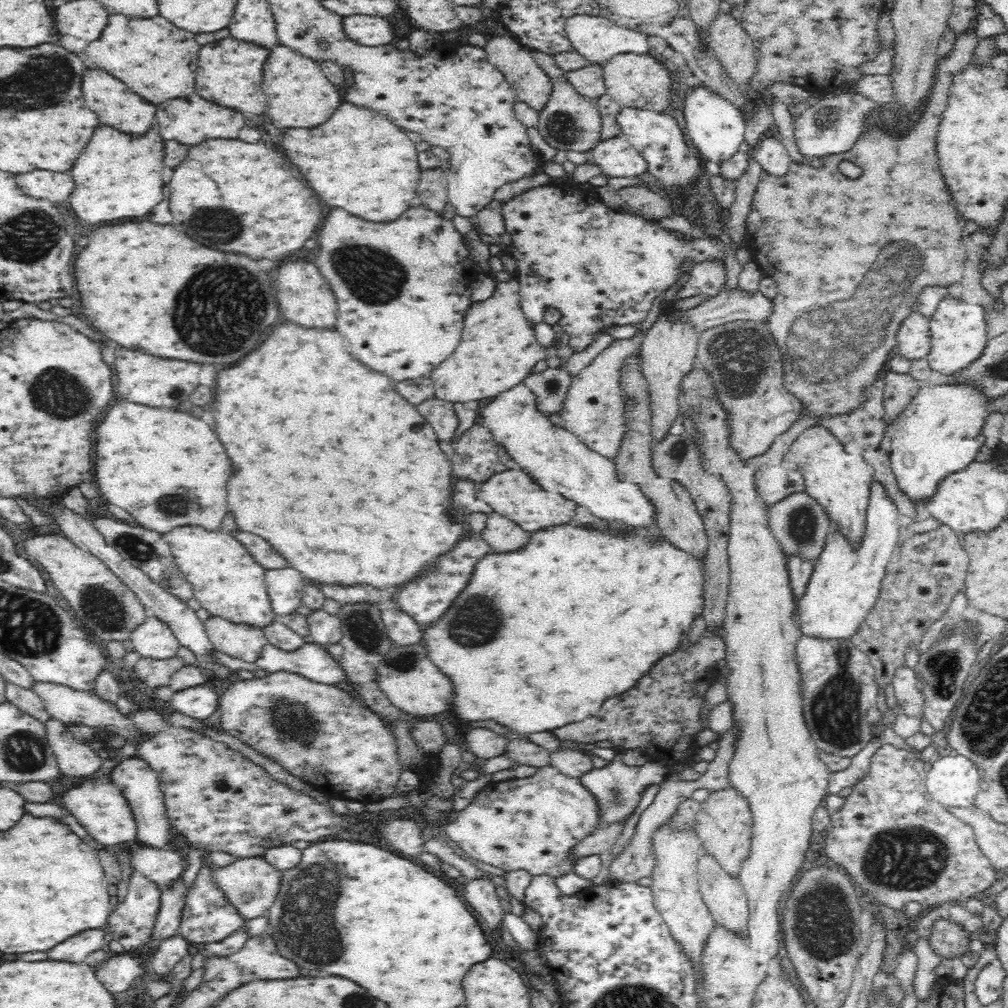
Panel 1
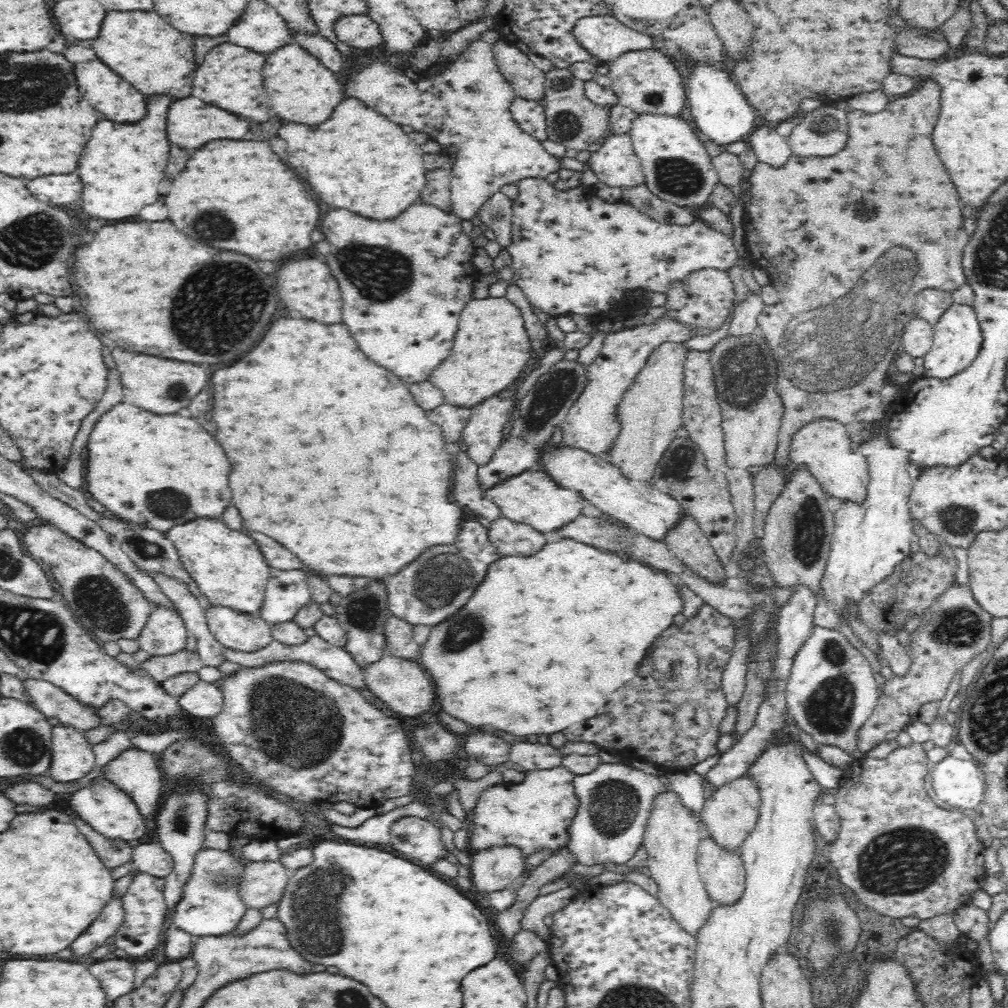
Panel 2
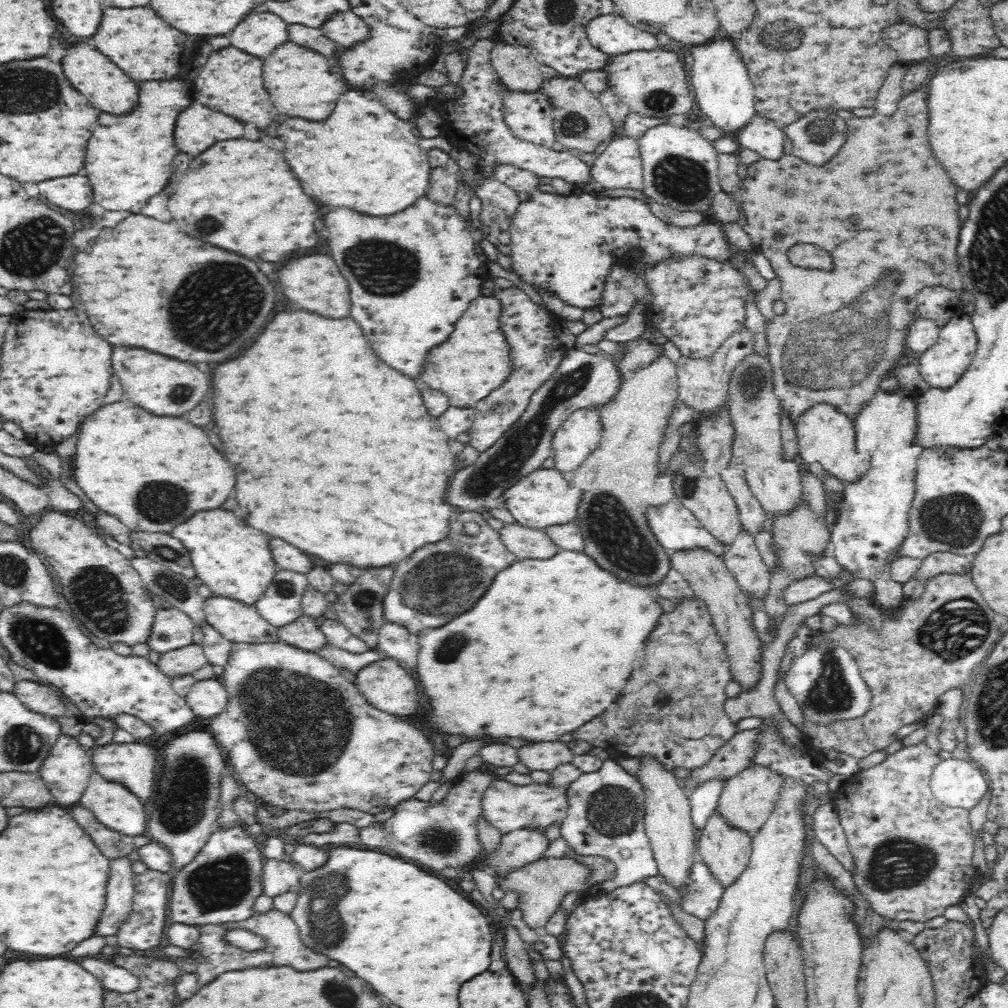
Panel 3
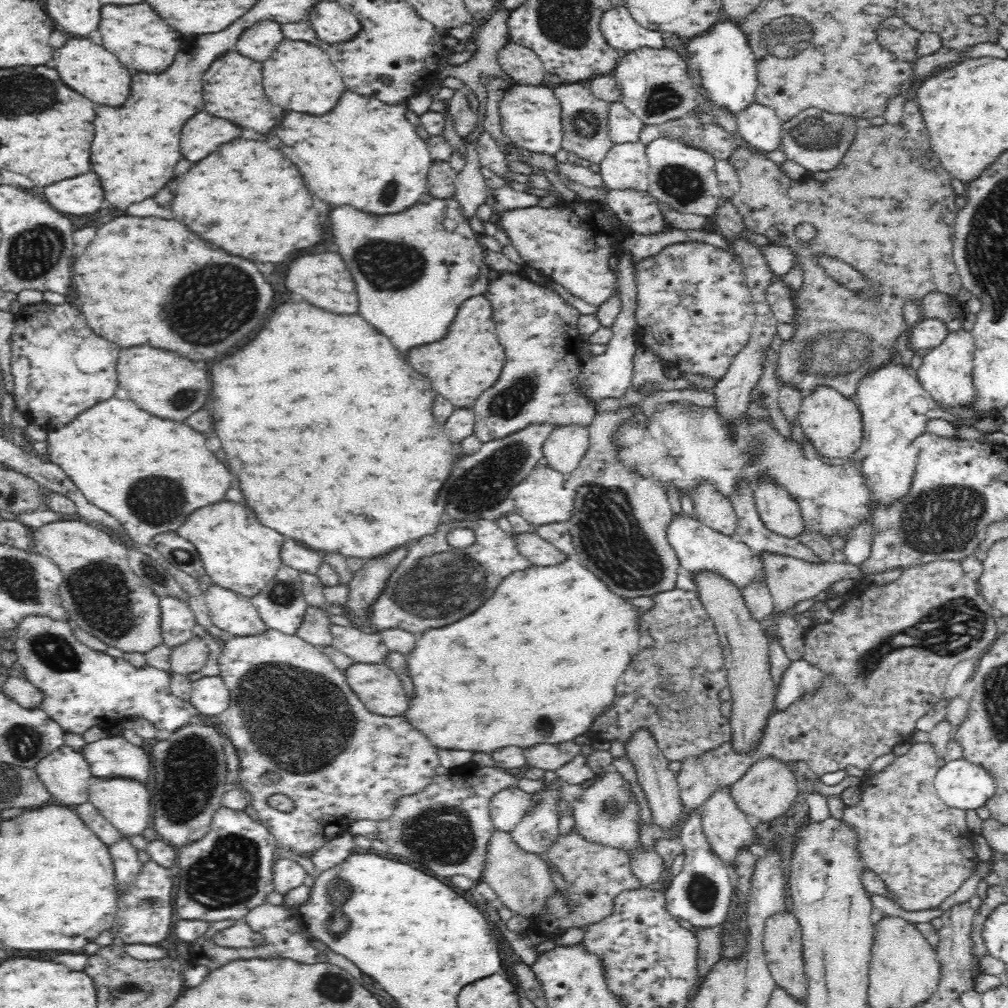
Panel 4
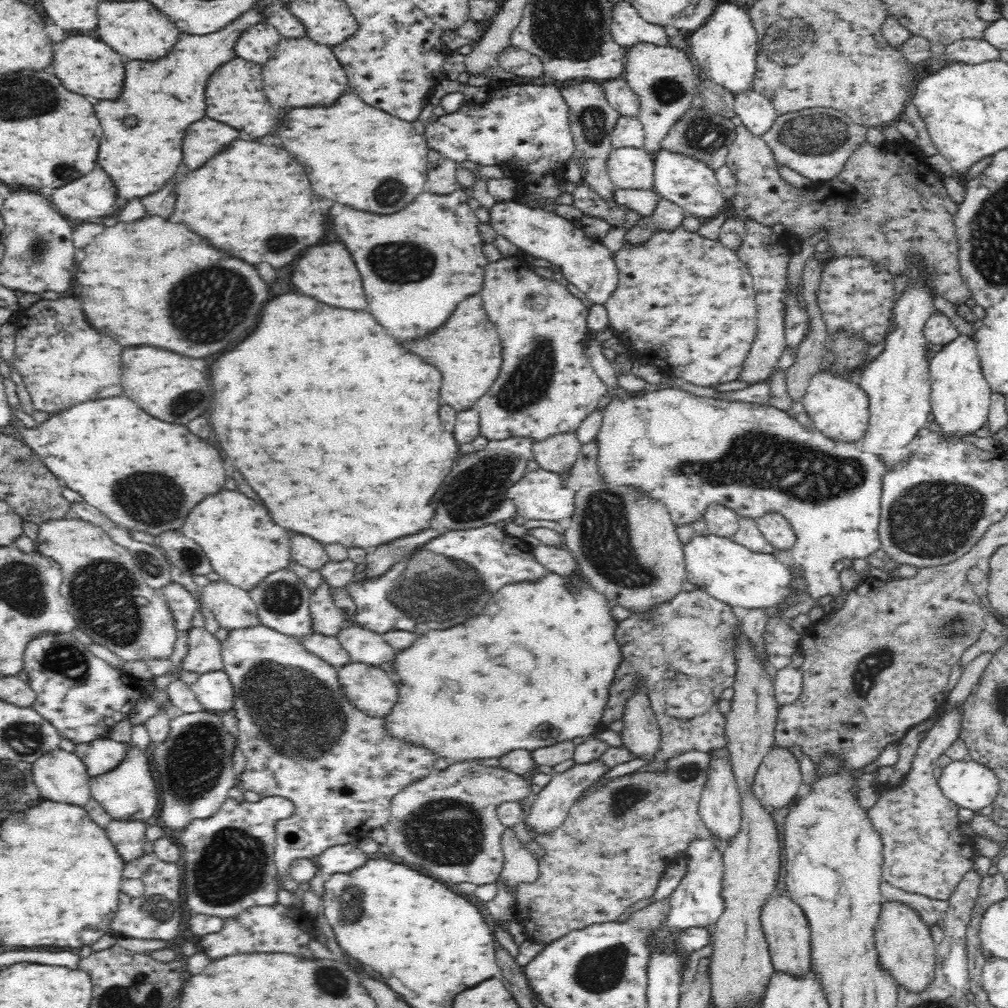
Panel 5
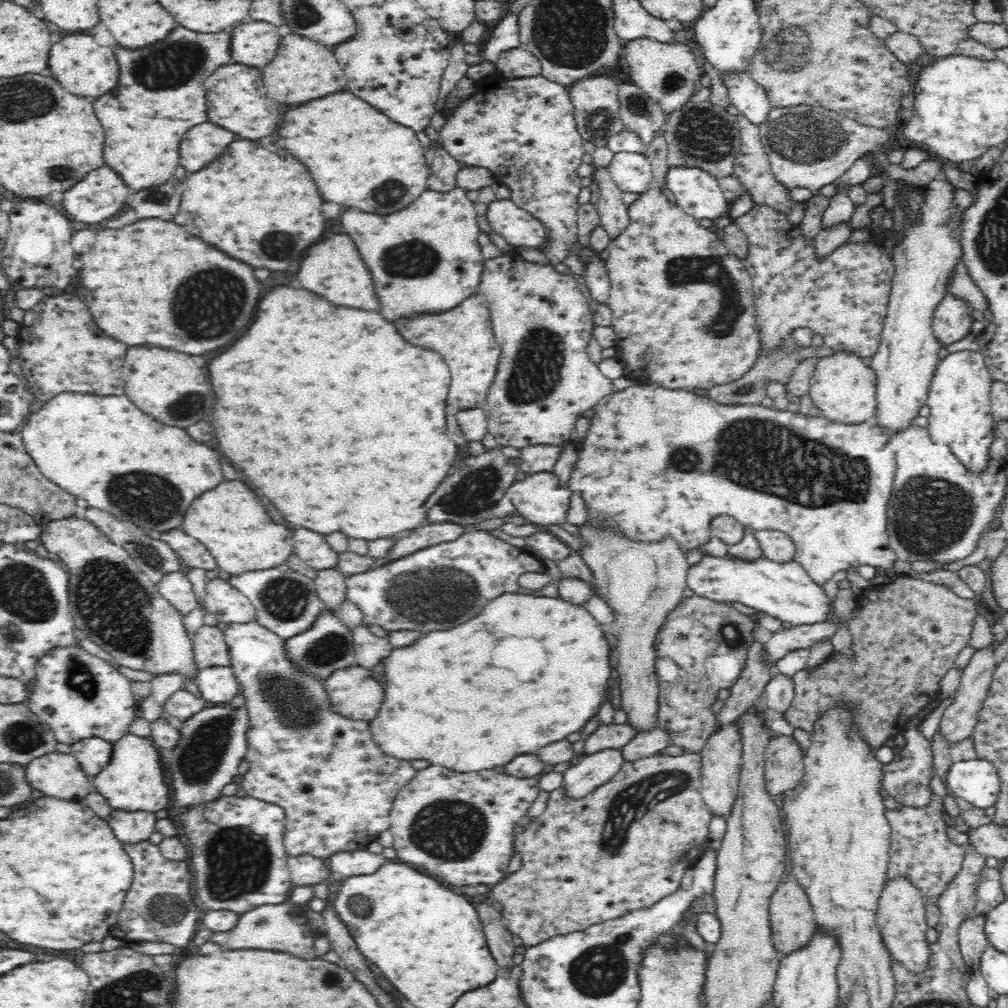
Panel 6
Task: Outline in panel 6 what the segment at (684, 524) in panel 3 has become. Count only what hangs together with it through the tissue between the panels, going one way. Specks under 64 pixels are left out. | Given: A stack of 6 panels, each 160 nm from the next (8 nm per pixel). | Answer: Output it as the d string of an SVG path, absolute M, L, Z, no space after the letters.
M704 552L696 564L688 567L687 587L698 596L721 603L736 602L794 626L824 622L832 610L830 598L822 587L816 586L802 566L793 560L778 562L764 556L746 559L728 552L722 556Z

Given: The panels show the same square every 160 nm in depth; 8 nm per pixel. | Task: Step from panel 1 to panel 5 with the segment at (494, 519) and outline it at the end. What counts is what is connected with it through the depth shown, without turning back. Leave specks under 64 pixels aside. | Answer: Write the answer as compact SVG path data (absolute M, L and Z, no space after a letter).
M538 543L531 547L531 553L535 562L547 568L548 571L562 575L575 572L576 561L574 555L565 547Z

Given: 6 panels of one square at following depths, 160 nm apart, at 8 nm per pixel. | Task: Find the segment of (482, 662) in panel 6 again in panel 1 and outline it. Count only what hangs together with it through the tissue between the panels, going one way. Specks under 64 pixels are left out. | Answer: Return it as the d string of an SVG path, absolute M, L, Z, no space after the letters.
M590 524L546 526L532 533L527 543L519 549L501 553L488 552L478 559L461 593L444 614L424 632L424 642L427 644L425 648L430 660L434 660L433 664L438 664L438 668L442 668L442 672L446 672L446 675L456 684L454 706L458 717L470 722L496 720L520 735L554 730L572 722L582 722L586 718L596 716L598 706L602 706L600 702L630 690L636 686L638 680L650 673L652 666L656 666L658 660L672 656L682 648L682 640L690 634L694 622L702 616L704 610L706 574L704 556L695 557L693 553L678 548L655 528L648 526L630 526L626 530L614 530L614 528L620 526L610 526L604 530L592 528Z

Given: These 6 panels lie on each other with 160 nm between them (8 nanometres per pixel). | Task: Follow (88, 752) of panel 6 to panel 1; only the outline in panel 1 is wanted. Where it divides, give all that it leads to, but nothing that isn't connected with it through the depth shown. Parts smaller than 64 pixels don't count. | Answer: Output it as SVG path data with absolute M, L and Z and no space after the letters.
M133 756L124 759L115 766L109 779L121 790L131 808L137 826L135 840L152 848L168 846L175 831L167 815L164 793L162 792L158 773L154 772L145 760Z

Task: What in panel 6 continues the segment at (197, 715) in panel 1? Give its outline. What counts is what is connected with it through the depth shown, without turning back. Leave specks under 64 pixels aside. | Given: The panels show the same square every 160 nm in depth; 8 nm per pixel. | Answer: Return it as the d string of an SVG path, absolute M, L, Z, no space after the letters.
M230 667L200 669L194 680L206 702L225 706L238 694L239 686Z

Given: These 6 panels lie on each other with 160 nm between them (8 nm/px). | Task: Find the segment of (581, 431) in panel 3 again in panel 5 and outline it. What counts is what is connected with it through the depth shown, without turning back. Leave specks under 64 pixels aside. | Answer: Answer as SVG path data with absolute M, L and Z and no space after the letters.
M564 432L535 441L532 451L540 467L562 473L573 467L582 447L576 432Z

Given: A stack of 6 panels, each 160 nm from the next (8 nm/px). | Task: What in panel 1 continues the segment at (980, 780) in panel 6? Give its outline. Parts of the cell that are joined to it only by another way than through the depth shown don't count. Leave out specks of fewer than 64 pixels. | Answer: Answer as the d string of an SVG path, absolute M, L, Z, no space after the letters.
M942 752L941 756L926 769L924 786L928 797L944 809L973 806L981 783L976 766L966 756L952 752Z

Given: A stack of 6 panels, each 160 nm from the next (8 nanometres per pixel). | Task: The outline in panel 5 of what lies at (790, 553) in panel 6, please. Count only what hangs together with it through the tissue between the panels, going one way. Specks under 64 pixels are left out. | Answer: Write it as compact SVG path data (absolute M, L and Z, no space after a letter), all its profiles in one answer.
M770 509L762 516L756 517L757 528L762 532L765 540L776 549L791 550L796 543L797 537L790 525L780 511Z

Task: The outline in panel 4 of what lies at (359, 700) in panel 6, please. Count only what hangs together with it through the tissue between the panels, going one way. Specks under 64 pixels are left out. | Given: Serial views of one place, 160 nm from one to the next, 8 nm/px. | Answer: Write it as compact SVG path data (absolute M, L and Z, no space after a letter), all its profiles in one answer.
M355 662L344 674L347 684L370 712L402 716L410 708L410 698L402 688L398 671L386 664Z

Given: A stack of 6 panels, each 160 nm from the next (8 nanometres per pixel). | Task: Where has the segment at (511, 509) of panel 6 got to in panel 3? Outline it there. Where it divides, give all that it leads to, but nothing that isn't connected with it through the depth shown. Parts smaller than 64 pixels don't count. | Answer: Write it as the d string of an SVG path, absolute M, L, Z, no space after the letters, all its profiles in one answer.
M578 348L567 350L553 375L530 396L526 412L519 416L519 420L487 452L479 454L474 467L460 469L450 480L448 502L462 506L462 511L484 513L484 508L488 507L499 511L504 506L502 493L522 477L542 468L544 461L553 457L555 432L570 414L578 408L608 404L616 396L620 384L613 359L608 354L589 354Z

